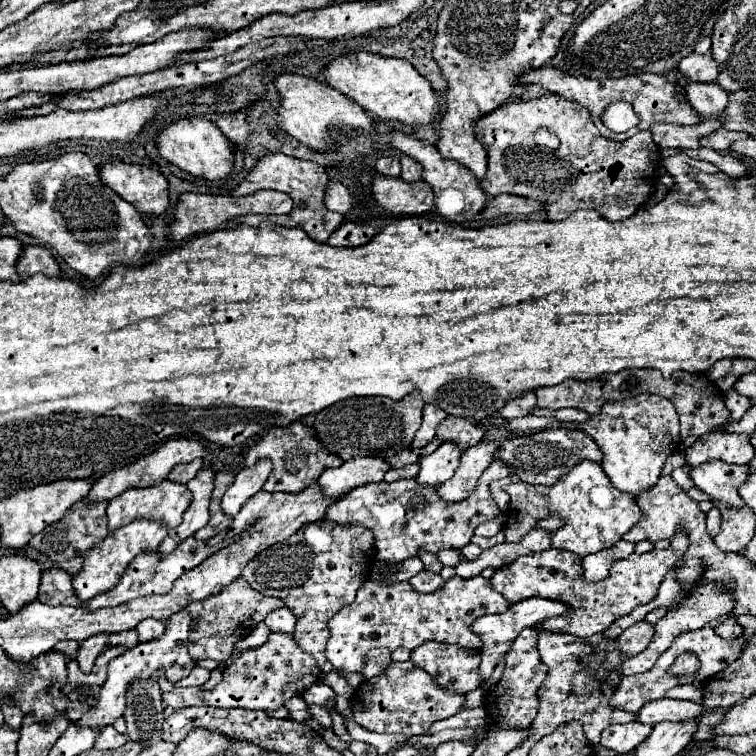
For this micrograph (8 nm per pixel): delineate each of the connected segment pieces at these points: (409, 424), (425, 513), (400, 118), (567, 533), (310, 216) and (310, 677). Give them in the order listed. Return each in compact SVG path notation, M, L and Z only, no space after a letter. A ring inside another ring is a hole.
M414 390L400 402L382 396L348 398L318 412L312 428L316 432L316 440L342 460L350 460L356 456L374 456L386 460L388 456L410 448L414 434L422 424L422 408L424 400L418 390Z
M496 460L492 462L484 474L480 476L476 490L468 496L464 502L442 502L436 494L436 488L432 486L420 486L414 478L410 480L396 480L392 484L378 482L378 484L366 484L360 488L354 488L348 496L336 500L336 504L328 506L324 520L334 524L358 524L366 530L372 530L374 534L374 546L376 546L376 558L386 562L386 574L396 576L400 570L400 564L406 558L416 556L418 548L424 548L428 552L438 552L444 548L460 550L470 542L474 536L474 530L478 524L494 520L500 514L500 508L490 496L490 482L498 478L506 478L508 468L504 462Z
M358 52L352 56L340 56L338 60L330 62L324 76L332 88L340 90L344 96L352 98L366 112L380 120L396 120L406 126L426 126L440 112L438 94L432 90L430 82L412 68L408 60Z
M588 460L580 462L568 474L564 474L564 478L560 478L560 482L556 482L554 486L532 486L526 482L514 482L506 488L506 492L512 498L504 526L508 544L520 542L520 538L524 538L524 534L528 534L530 530L540 530L536 522L548 516L560 516L564 518L564 526L550 532L552 548L574 552L580 558L604 548L612 548L636 522L640 522L642 516L636 500L632 500L628 494L618 492L604 474L602 466Z
M268 154L250 170L246 180L240 182L240 186L232 192L232 196L246 196L246 194L254 194L258 190L286 192L294 200L292 222L278 222L278 224L282 224L286 228L288 226L302 228L314 242L326 242L328 236L332 234L332 230L336 230L344 222L344 216L336 214L324 206L324 194L326 194L328 184L330 184L330 176L316 162L298 160L298 158L286 156L286 154Z
M270 634L268 642L260 648L250 648L240 652L238 656L234 656L222 670L222 682L214 688L214 690L200 690L200 688L172 688L170 692L164 692L162 698L168 706L172 706L174 710L186 708L186 706L218 706L218 708L250 708L250 710L278 710L282 708L292 696L302 696L318 678L318 668L314 668L314 672L310 672L310 664L316 664L314 658L310 658L308 654L304 654L298 644L294 642L292 636L286 634Z

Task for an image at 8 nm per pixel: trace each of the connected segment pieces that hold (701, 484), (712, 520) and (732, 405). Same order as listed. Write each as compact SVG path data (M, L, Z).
M714 460L692 468L690 478L694 480L696 488L706 492L712 500L734 510L740 510L744 506L744 500L738 496L738 486L746 482L748 466Z
M712 508L712 510L706 514L706 530L708 530L708 534L710 534L712 538L720 532L720 524L722 524L720 510L718 510L718 508Z
M728 390L726 400L728 400L728 404L726 404L726 406L728 406L730 414L732 414L732 420L740 420L740 418L742 418L742 414L752 406L752 402L750 402L746 396L736 394L736 390Z

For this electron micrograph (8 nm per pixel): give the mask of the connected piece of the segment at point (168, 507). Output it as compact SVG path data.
M164 480L152 488L140 488L140 490L124 492L124 494L116 496L114 500L110 500L110 504L108 504L108 510L106 510L108 530L118 530L120 526L126 526L128 522L134 522L140 518L160 522L166 528L176 528L182 522L182 514L190 506L190 500L192 500L190 490L184 484L176 484L172 480Z

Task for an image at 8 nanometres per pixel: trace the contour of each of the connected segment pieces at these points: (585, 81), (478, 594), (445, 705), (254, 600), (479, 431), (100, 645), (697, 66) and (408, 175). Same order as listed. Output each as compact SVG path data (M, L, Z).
M542 66L538 70L530 70L524 74L524 78L520 78L522 84L540 84L542 88L564 96L566 100L578 102L584 108L590 110L596 128L600 130L602 136L610 138L610 140L628 140L630 136L636 134L636 126L632 130L626 130L622 134L616 134L612 130L608 130L602 122L602 114L604 110L614 104L614 102L628 102L632 104L634 112L638 114L640 122L638 122L638 130L650 130L652 124L656 122L664 122L664 124L692 124L698 122L698 116L694 112L694 108L690 104L680 104L674 98L674 84L664 78L664 76L656 76L656 74L642 74L642 76L632 76L632 78L620 78L620 80L590 80L584 76L570 76L570 74L562 74L558 70L552 70L550 66Z
M452 576L444 582L444 586L440 586L440 590L432 594L420 594L418 590L412 590L410 582L388 584L368 580L364 582L364 586L360 586L356 600L330 618L330 640L326 644L326 658L334 666L334 670L362 672L366 664L366 654L376 648L388 648L390 652L394 652L396 648L414 650L424 642L436 640L458 644L470 650L480 650L480 636L472 632L472 620L484 614L500 614L508 608L508 600L502 598L500 592L492 590L490 580L482 576Z
M412 660L392 662L380 676L364 680L356 690L352 700L354 720L370 730L380 734L426 734L426 730L436 722L458 714L464 708L466 694L442 688L432 676L418 668Z
M236 578L236 582L232 582L228 588L224 588L220 594L214 594L212 598L204 600L204 602L192 602L186 610L188 614L198 620L196 628L190 630L190 640L188 640L188 652L194 660L202 660L202 658L212 658L212 660L220 660L226 662L228 658L234 656L234 646L238 640L246 638L260 622L264 622L264 618L276 610L282 608L284 602L280 602L280 598L268 598L258 594L256 590L252 590L244 578Z
M448 416L444 420L444 424L440 424L440 428L438 428L438 438L442 442L456 444L460 450L466 450L470 446L476 446L482 440L482 436L486 434L486 430L488 428L474 426L470 420Z
M98 634L96 638L88 638L88 640L80 642L76 660L78 660L78 664L80 664L80 668L82 668L84 672L90 672L90 670L92 670L94 660L98 658L100 652L104 652L104 648L106 648L106 644L108 644L108 636L110 636L110 634Z
M690 54L678 64L678 70L690 82L714 82L718 76L718 64L712 60L710 54Z
M404 156L404 158L400 160L400 164L402 164L402 174L400 174L400 178L402 178L404 182L414 184L414 182L422 180L422 166L420 166L420 162L412 160L410 156Z

